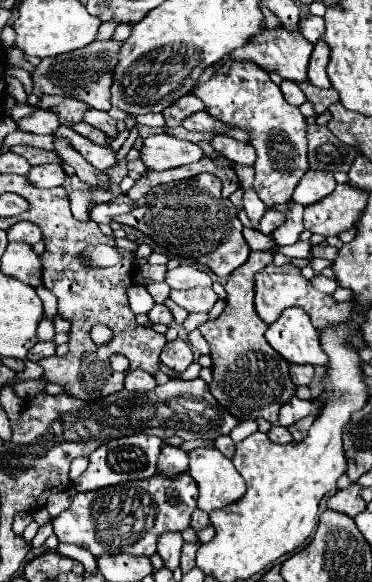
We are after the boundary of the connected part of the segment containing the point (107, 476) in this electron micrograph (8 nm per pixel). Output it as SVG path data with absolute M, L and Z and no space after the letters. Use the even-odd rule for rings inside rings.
M133 434L133 436L109 440L101 448L91 452L89 468L73 482L73 488L75 492L89 492L89 490L113 486L113 484L127 482L127 480L145 480L155 474L155 464L157 464L161 448L163 448L161 438L145 436L145 434Z

